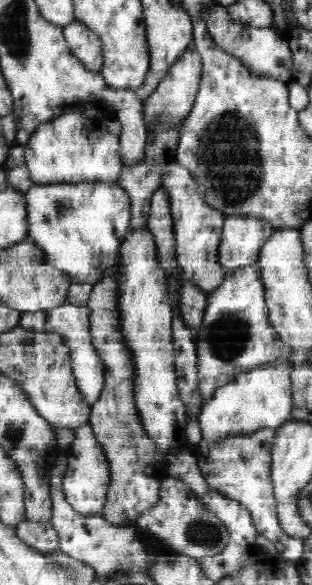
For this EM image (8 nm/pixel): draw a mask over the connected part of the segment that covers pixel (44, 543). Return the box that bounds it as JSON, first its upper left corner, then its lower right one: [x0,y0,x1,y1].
[16,519,59,552]

